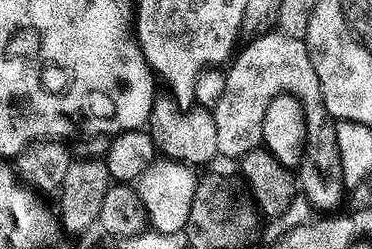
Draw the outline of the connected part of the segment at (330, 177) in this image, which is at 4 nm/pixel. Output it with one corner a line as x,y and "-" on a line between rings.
269,32
251,39
252,42
244,51
237,53
227,67
228,75
224,78
224,87
216,98
216,106
211,107
214,116
214,132
218,132
217,155
239,160
244,156
240,152
240,118
244,118
244,86
256,86
256,106
260,106
260,98
264,102
274,100
279,94
292,94
302,104
306,116
306,140
304,156
298,167
298,186
316,206
324,206
328,202
328,193
332,186
345,185
340,153
336,143
336,127
329,114
322,88
318,84
318,72
314,72
314,64
310,64
308,43
303,38
291,38
279,32

